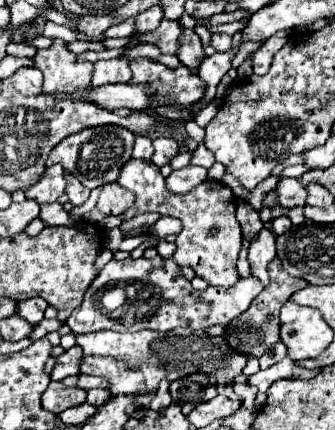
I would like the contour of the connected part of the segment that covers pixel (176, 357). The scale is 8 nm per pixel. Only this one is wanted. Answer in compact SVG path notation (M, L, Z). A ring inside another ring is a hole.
M177 327L173 331L167 333L159 333L159 331L151 331L151 329L141 329L139 333L117 333L117 331L99 331L99 333L91 333L91 335L79 335L77 337L77 345L81 345L85 355L109 355L115 357L117 361L123 361L129 369L141 371L145 377L145 389L151 393L155 391L155 387L159 385L159 381L175 381L181 379L185 375L191 373L203 373L207 377L213 377L217 381L217 391L229 399L235 397L233 393L233 379L237 375L241 375L245 363L249 361L249 355L243 355L239 351L235 351L225 337L211 337L209 333L205 333L203 329L189 329L189 327Z

